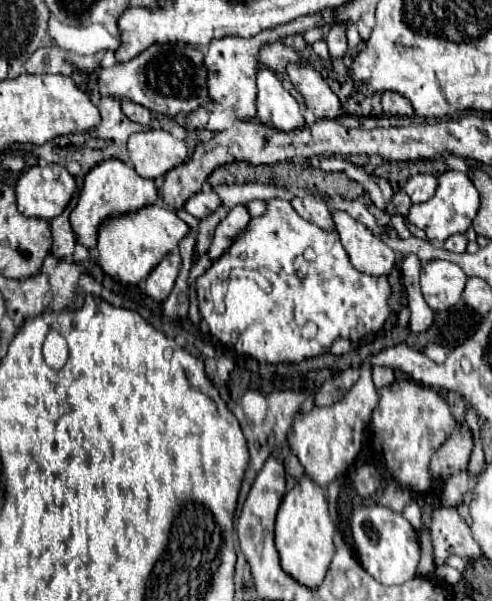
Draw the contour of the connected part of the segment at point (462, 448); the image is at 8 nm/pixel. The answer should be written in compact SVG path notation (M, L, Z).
M461 426L457 434L451 434L441 446L433 460L431 460L431 472L435 478L449 478L451 474L463 470L467 466L469 454L473 450L473 436L467 426Z

